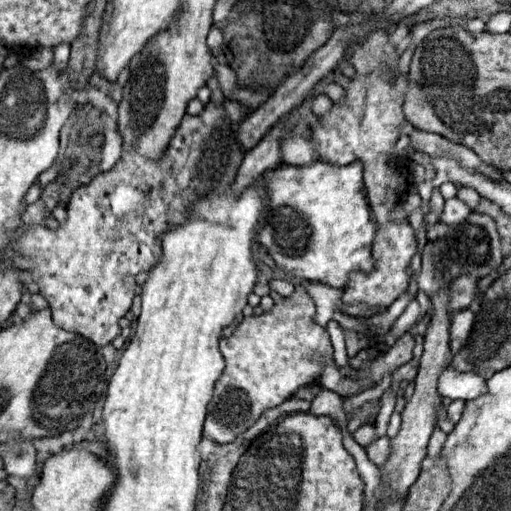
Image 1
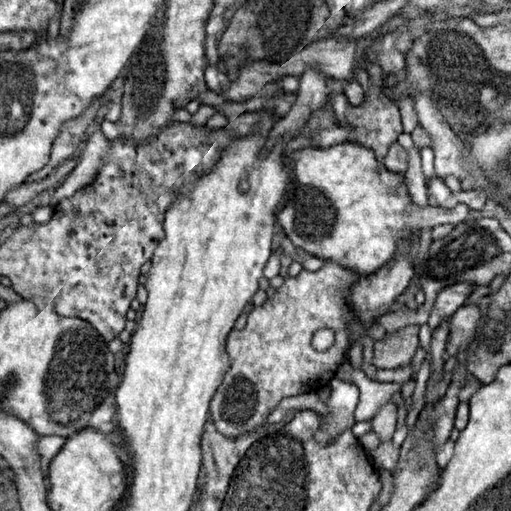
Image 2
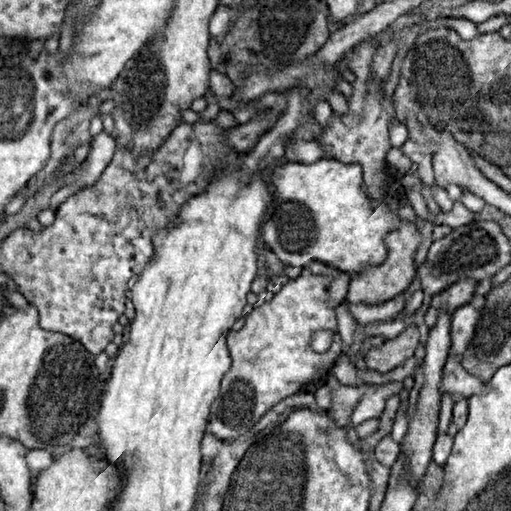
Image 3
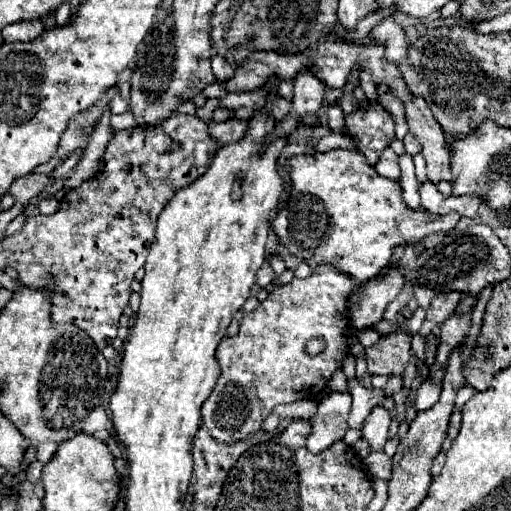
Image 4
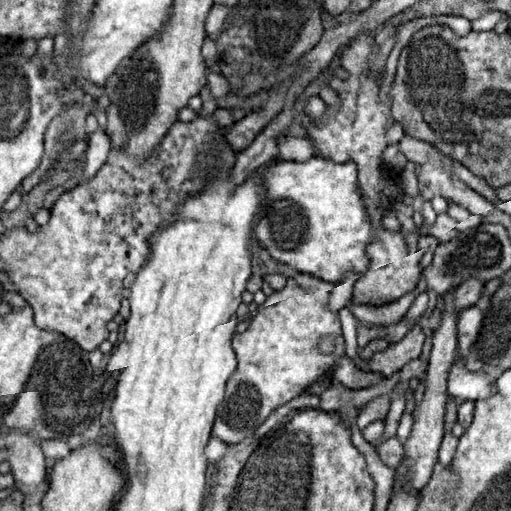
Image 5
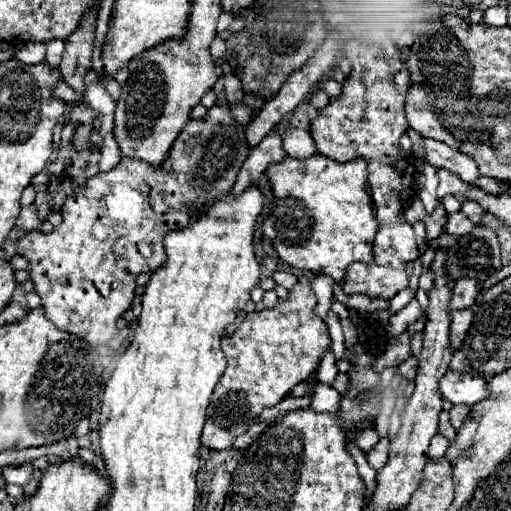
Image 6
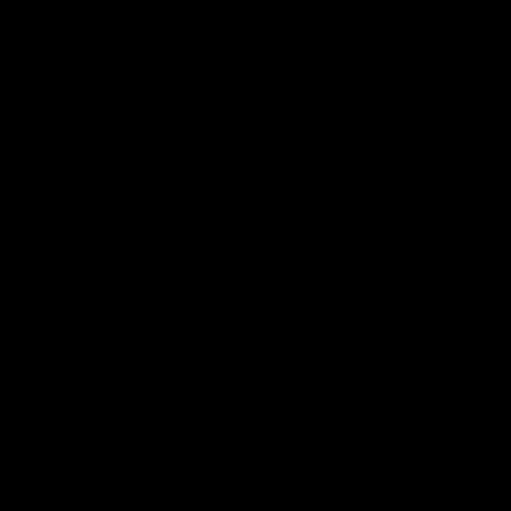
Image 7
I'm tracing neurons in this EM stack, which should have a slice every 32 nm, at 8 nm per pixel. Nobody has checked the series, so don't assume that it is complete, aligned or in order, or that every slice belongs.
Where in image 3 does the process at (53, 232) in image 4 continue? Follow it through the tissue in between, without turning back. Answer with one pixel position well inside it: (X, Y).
(77, 271)

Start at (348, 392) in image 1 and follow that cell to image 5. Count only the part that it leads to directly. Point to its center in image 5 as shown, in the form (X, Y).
(365, 379)

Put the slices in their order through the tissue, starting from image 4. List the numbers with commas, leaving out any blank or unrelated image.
4, 2, 3, 5, 1, 6

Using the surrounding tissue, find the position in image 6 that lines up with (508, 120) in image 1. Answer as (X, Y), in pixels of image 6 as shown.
(507, 125)

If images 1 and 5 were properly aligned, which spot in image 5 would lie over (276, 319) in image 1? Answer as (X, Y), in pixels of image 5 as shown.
(288, 308)

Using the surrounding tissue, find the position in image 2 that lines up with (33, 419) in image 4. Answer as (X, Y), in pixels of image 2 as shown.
(40, 412)

